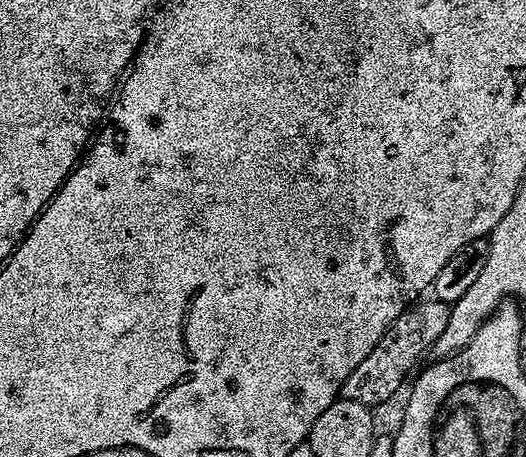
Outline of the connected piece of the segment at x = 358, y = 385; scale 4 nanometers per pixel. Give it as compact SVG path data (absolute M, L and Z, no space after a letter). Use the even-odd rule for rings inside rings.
M427 298L412 303L406 311L403 311L401 317L397 317L397 321L393 321L391 328L383 334L381 341L373 345L369 357L365 357L365 361L361 361L361 365L357 365L357 369L353 369L349 377L345 377L339 390L342 398L357 401L361 405L375 409L378 403L389 402L398 393L399 386L403 382L404 384L408 382L412 372L424 362L433 341L437 341L445 325L449 325L450 306L437 298ZM407 374L409 374L408 379Z

